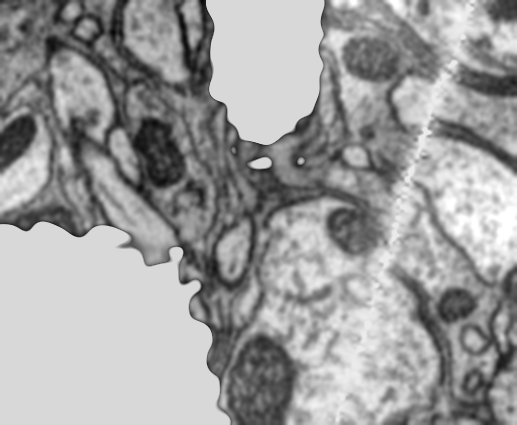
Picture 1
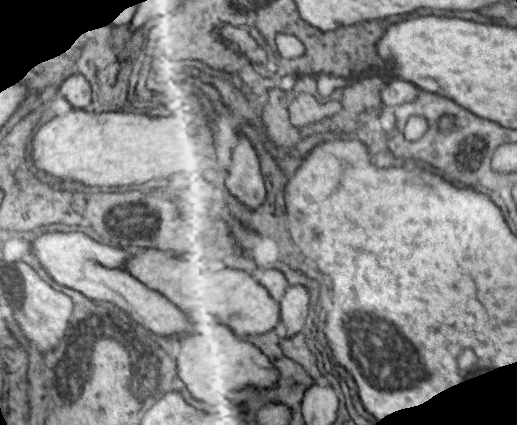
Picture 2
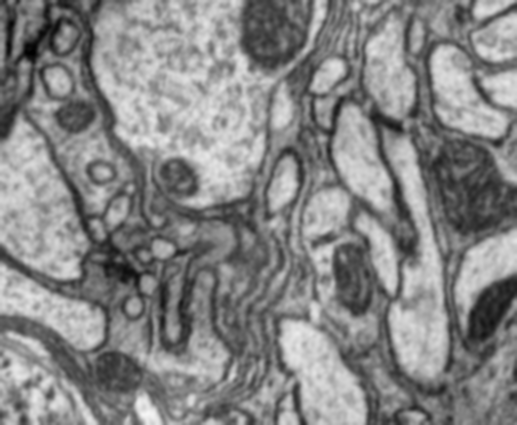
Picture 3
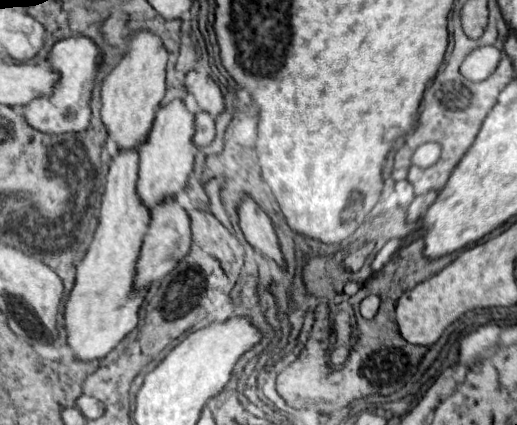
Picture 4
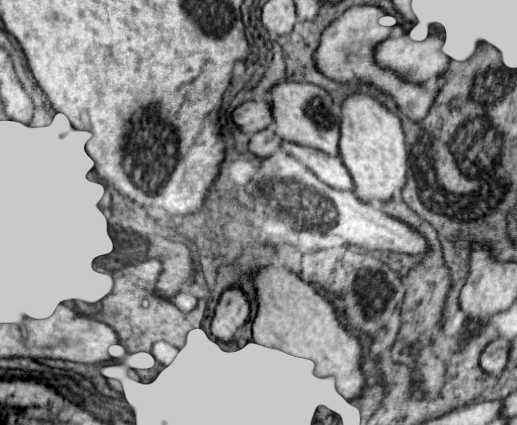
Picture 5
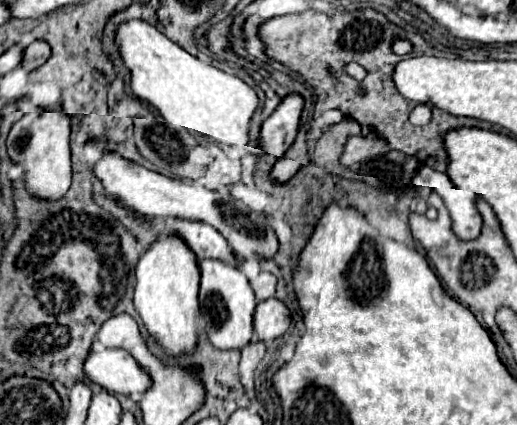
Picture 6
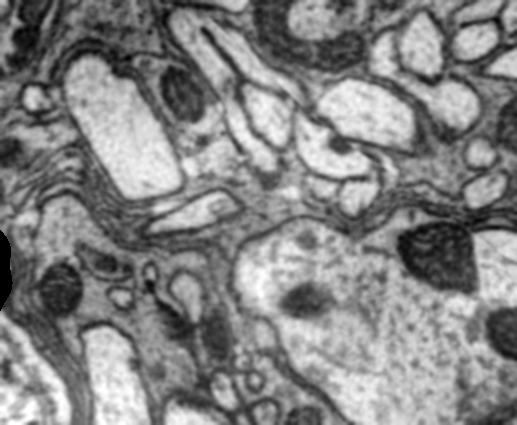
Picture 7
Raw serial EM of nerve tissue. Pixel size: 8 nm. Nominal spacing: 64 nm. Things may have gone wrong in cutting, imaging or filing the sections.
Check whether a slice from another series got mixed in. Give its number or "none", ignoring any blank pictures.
none

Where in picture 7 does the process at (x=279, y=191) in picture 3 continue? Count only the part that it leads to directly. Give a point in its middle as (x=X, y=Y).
(x=205, y=209)

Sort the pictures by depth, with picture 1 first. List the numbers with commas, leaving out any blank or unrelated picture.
1, 3, 4, 2, 7, 6, 5

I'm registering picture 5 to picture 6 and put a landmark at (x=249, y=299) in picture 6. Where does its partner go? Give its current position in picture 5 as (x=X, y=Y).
(x=286, y=126)

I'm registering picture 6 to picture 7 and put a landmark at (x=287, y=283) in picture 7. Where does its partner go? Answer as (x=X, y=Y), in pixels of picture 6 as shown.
(x=349, y=252)

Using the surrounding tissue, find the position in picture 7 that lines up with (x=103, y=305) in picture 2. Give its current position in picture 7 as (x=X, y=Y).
(x=260, y=41)

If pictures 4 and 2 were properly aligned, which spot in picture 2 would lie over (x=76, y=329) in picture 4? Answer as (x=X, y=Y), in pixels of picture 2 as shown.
(x=41, y=263)

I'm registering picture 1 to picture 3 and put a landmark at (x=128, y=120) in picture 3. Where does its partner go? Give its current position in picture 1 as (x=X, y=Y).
(x=402, y=306)

